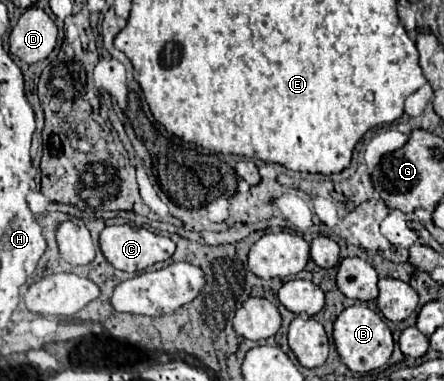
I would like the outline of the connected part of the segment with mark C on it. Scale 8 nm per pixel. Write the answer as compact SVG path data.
M112 225L106 227L100 233L100 249L104 253L104 257L110 261L110 265L114 265L120 271L128 271L128 273L138 273L146 267L152 267L154 263L160 261L168 261L176 249L174 241L170 237L164 235L156 235L144 227L130 227L130 225Z

